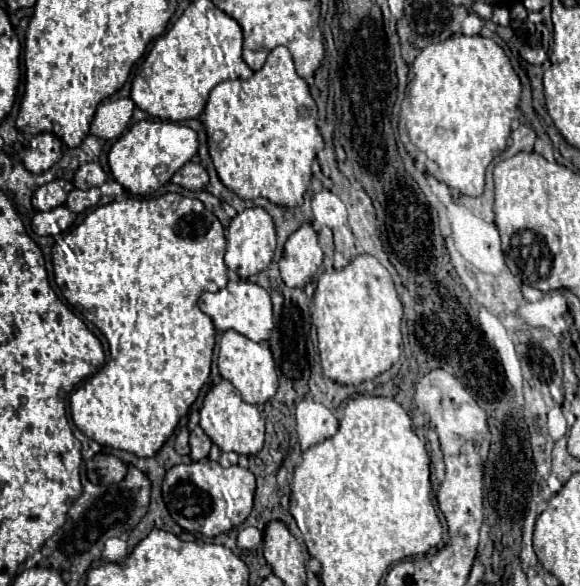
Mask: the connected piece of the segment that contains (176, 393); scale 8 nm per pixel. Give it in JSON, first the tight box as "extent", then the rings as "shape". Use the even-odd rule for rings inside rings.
{"extent":[52,192,228,456],"shape":[[[168,192],[162,196],[154,196],[154,198],[126,198],[120,202],[104,204],[104,206],[96,208],[94,212],[90,212],[80,226],[76,226],[74,230],[66,232],[60,238],[60,242],[54,246],[54,252],[52,252],[56,282],[60,284],[62,294],[72,304],[72,308],[78,314],[82,314],[86,320],[90,320],[94,326],[98,326],[110,344],[110,362],[102,370],[98,370],[94,376],[90,376],[70,398],[72,420],[82,430],[84,436],[100,442],[102,446],[126,450],[136,456],[154,456],[162,448],[162,444],[170,438],[170,434],[178,426],[180,418],[188,412],[188,408],[196,400],[200,388],[204,386],[204,382],[210,376],[212,350],[216,344],[216,340],[214,340],[216,330],[214,330],[212,320],[198,308],[198,298],[206,290],[222,290],[226,286],[228,278],[226,278],[226,266],[224,266],[224,250],[226,250],[224,228],[218,222],[218,218],[214,216],[214,212],[206,210],[198,198],[186,198],[176,192]]]}

